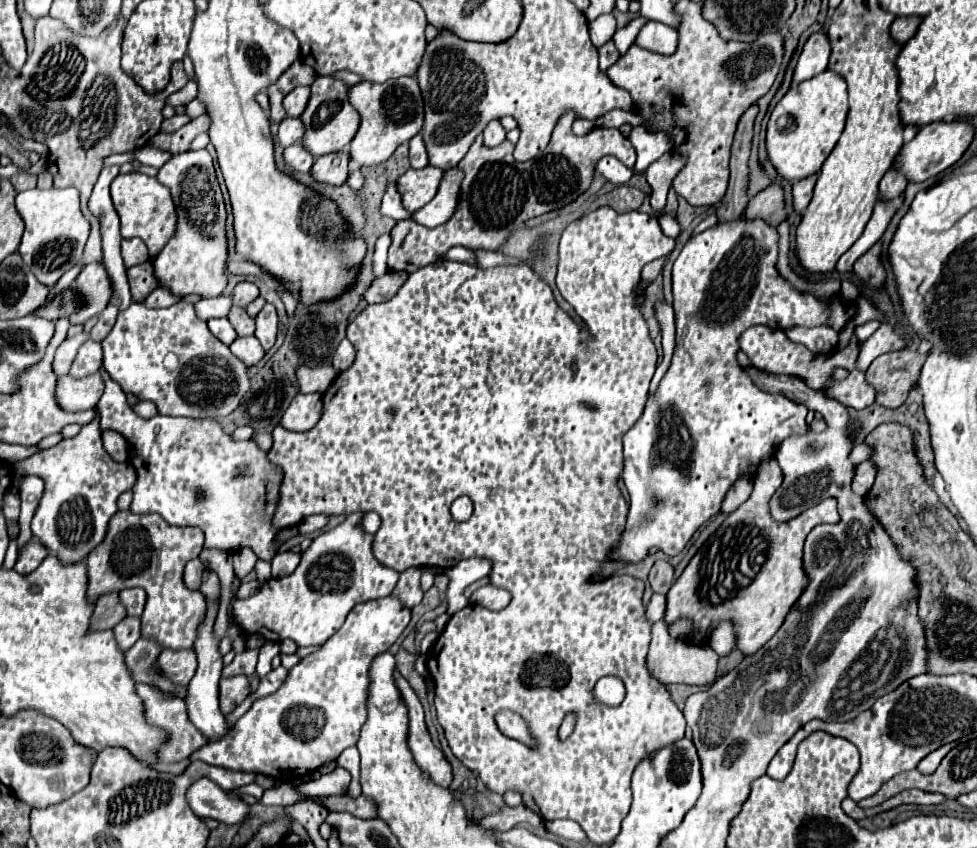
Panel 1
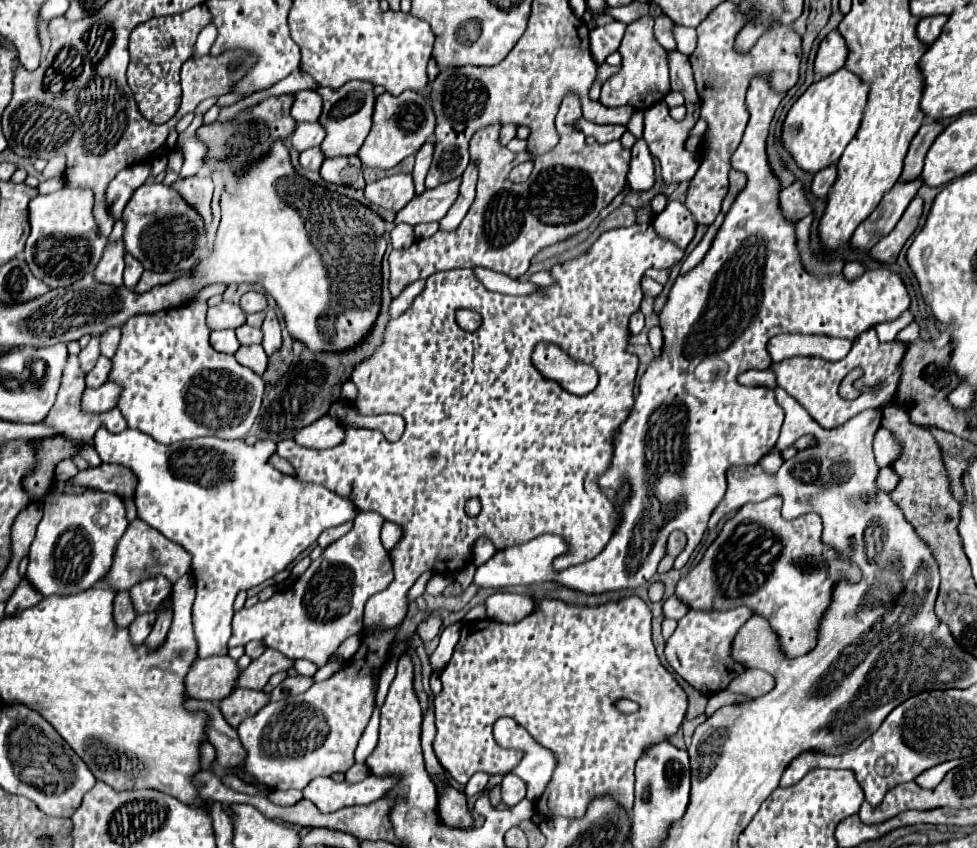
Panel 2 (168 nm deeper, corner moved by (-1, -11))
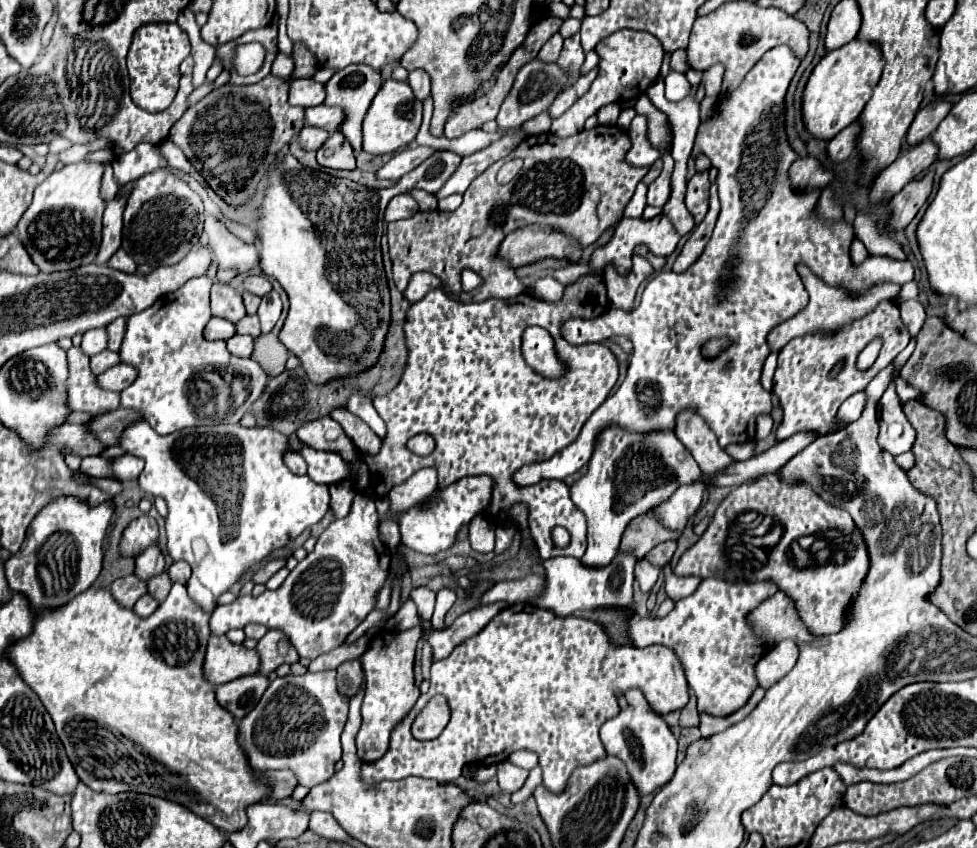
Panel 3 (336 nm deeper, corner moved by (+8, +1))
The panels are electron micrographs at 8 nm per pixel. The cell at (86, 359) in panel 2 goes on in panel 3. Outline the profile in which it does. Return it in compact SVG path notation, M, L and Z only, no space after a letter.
M90 329L88 333L84 333L80 349L88 357L92 357L92 355L100 353L102 349L106 349L106 329Z

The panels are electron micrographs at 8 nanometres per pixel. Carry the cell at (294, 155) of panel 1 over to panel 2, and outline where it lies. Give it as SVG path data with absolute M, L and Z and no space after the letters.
M311 147L311 149L305 149L305 151L301 153L299 161L301 161L301 165L303 165L305 169L311 169L311 171L319 171L321 163L325 161L325 155L323 155L321 147Z

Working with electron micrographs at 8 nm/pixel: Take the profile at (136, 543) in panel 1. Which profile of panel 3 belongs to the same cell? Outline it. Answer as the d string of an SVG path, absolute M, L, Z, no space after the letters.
M142 515L124 529L120 539L120 555L136 557L150 545L158 545L158 523L150 515Z

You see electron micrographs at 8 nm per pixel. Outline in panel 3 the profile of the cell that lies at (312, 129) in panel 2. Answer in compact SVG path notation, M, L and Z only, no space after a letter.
M318 105L318 107L310 107L304 111L304 119L308 127L320 127L326 131L336 131L338 125L342 123L344 115L338 107L326 107L326 105Z

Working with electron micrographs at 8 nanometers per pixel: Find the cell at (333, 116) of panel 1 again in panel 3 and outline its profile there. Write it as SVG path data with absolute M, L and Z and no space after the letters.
M348 65L348 67L336 71L324 83L324 89L326 89L324 105L340 107L344 111L344 123L338 129L350 141L350 145L354 147L354 151L360 151L362 149L362 119L364 119L364 115L366 115L366 111L368 111L374 95L378 93L380 85L382 85L380 71L374 71L372 67L364 67L364 65Z

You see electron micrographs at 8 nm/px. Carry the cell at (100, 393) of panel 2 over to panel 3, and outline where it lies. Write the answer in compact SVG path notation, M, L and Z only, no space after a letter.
M116 365L104 373L100 373L96 377L96 383L100 389L106 389L106 391L116 391L120 393L124 387L128 387L132 381L136 379L136 369L130 367L130 365Z

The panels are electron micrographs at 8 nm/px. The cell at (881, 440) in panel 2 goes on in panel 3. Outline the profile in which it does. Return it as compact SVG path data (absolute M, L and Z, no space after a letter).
M914 341L894 359L894 375L878 403L878 423L880 423L878 445L884 451L888 451L890 455L900 455L900 453L910 451L914 437L916 437L916 431L910 425L910 421L906 419L898 393L896 393L896 379L898 379L900 367L908 361L912 351L914 351Z

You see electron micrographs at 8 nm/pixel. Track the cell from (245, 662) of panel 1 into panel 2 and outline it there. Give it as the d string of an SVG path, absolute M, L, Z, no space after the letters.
M267 649L261 657L253 659L253 663L241 673L237 687L247 687L247 689L263 689L269 681L271 675L279 671L289 671L293 667L293 661L281 655L279 651Z

